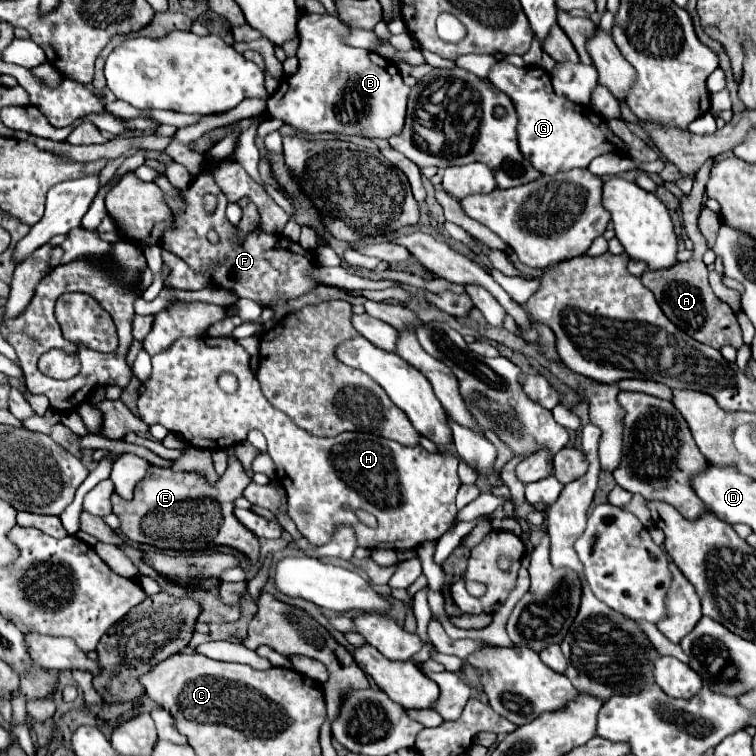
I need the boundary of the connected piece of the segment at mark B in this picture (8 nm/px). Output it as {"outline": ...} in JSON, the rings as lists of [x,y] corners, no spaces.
{"outline":[[[302,13],[300,17],[300,45],[298,45],[298,61],[300,67],[296,75],[284,77],[278,91],[268,99],[268,115],[272,119],[282,119],[286,125],[294,129],[316,135],[316,133],[336,133],[336,135],[362,135],[366,139],[390,139],[392,135],[402,133],[406,121],[406,103],[410,87],[400,77],[396,63],[384,59],[372,51],[358,49],[344,43],[348,37],[346,25],[338,21],[334,15],[314,15]]]}

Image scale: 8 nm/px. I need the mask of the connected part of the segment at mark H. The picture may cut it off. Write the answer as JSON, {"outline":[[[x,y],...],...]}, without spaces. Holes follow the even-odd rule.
{"outline":[[[232,337],[212,339],[178,339],[170,349],[152,357],[152,377],[146,381],[146,391],[138,399],[138,413],[146,425],[162,425],[170,433],[182,435],[190,445],[200,449],[230,447],[242,443],[250,429],[264,433],[268,441],[268,455],[276,465],[278,481],[288,493],[288,515],[296,523],[298,531],[314,545],[326,545],[336,527],[350,525],[354,529],[360,547],[378,549],[386,545],[402,543],[402,549],[416,549],[422,541],[436,541],[446,533],[456,515],[456,491],[460,479],[456,473],[458,459],[442,453],[428,453],[424,447],[404,447],[396,441],[376,437],[372,433],[340,433],[336,437],[314,437],[300,427],[296,427],[282,411],[270,407],[258,379],[248,371],[250,353],[238,345]],[[222,371],[230,371],[238,377],[240,387],[234,395],[224,393],[216,379]],[[354,509],[364,509],[378,519],[378,527],[370,529],[360,523]]]}

